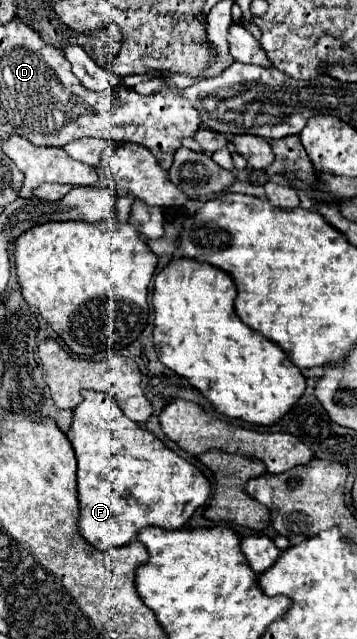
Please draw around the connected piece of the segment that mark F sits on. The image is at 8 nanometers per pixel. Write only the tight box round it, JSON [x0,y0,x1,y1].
[67,390,211,550]

